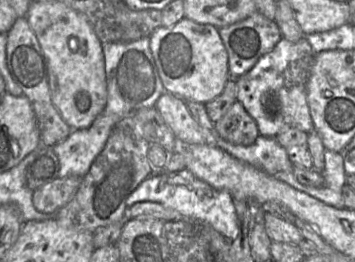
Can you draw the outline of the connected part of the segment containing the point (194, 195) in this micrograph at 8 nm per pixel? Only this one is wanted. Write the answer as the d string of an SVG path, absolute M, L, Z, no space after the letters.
M188 169L170 173L152 173L143 180L126 200L128 208L137 202L150 201L177 211L182 218L209 225L228 240L234 240L239 233L234 200L226 190L216 190L197 178Z

